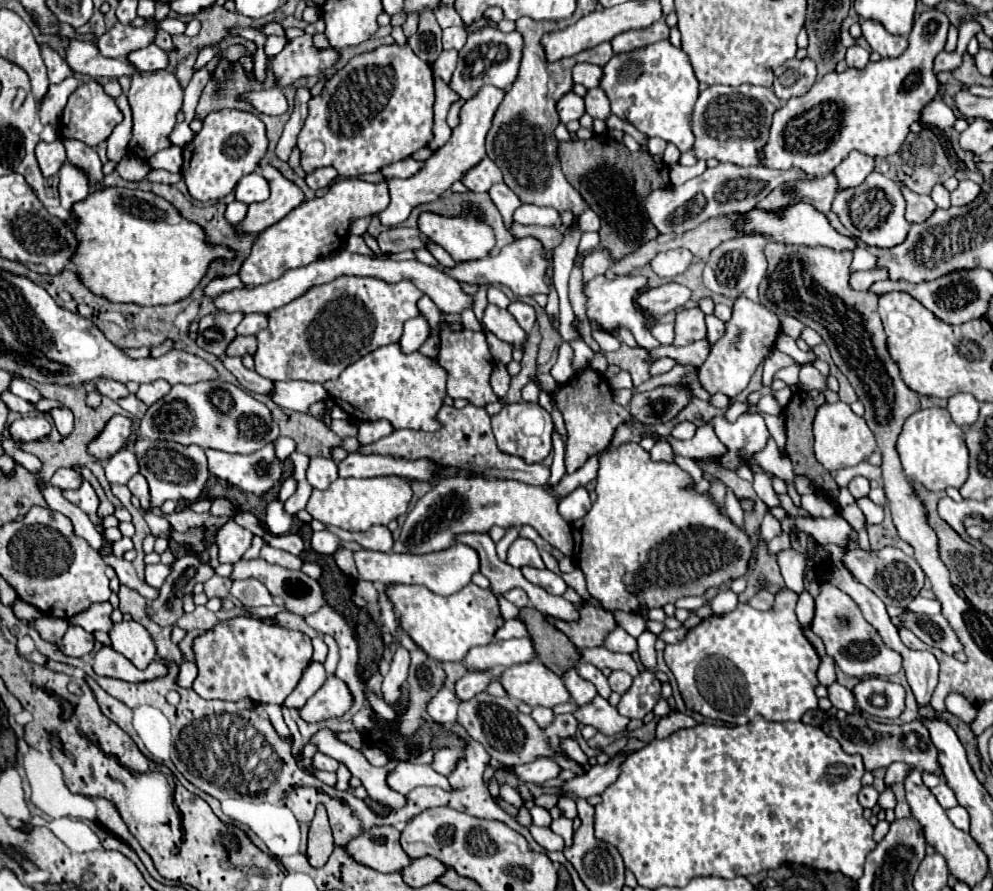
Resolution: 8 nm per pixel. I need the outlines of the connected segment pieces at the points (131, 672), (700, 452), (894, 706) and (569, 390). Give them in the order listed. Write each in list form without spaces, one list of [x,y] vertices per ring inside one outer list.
[[[103,647],[93,661],[93,669],[99,676],[112,677],[116,679],[127,679],[127,681],[143,681],[143,679],[155,679],[157,675],[165,673],[165,667],[159,663],[151,663],[147,669],[137,669],[129,659],[113,651],[111,647]]]
[[[701,425],[699,429],[697,429],[697,433],[695,433],[695,437],[693,439],[689,439],[689,441],[681,441],[681,439],[675,439],[675,437],[671,437],[671,435],[657,435],[657,433],[653,433],[655,437],[657,437],[657,441],[665,441],[665,443],[669,443],[671,445],[671,449],[675,451],[675,455],[681,455],[681,457],[689,457],[689,459],[705,459],[705,457],[719,457],[719,455],[723,455],[725,453],[725,449],[723,449],[723,443],[715,437],[715,433],[713,433],[713,429],[709,427],[709,425]]]
[[[879,677],[861,679],[853,687],[853,695],[855,695],[857,709],[867,715],[893,719],[893,717],[899,717],[901,711],[905,709],[903,687]]]
[[[587,367],[583,373],[573,377],[569,383],[561,385],[551,397],[555,399],[555,405],[565,419],[565,429],[567,429],[565,469],[567,473],[573,473],[575,469],[579,469],[591,453],[603,451],[611,441],[615,425],[623,421],[631,421],[631,415],[627,413],[627,409],[613,401],[609,381],[601,373],[593,371],[591,367]]]

